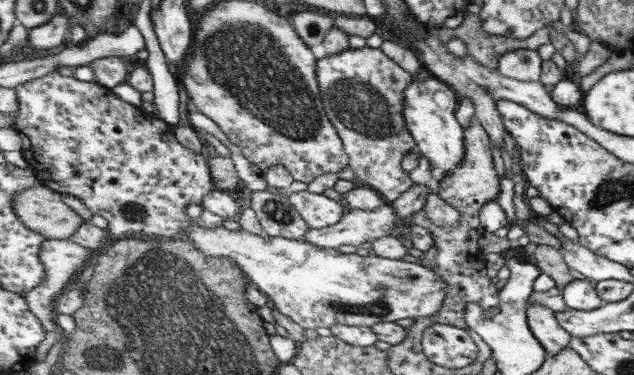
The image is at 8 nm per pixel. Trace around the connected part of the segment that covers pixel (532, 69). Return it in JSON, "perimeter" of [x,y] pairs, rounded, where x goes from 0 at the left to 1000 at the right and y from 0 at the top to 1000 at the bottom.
{"perimeter":[[[847,131],[800,136],[785,155],[785,187],[814,213],[849,219],[856,195],[856,155]]]}

